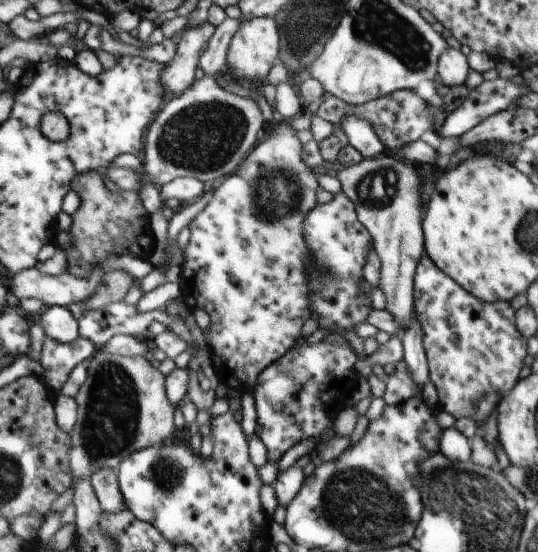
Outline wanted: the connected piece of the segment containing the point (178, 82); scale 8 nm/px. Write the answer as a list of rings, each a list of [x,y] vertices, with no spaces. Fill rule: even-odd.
[[[206,21],[194,28],[184,28],[172,62],[164,65],[160,74],[160,84],[164,86],[168,96],[179,95],[193,84],[202,44],[206,44],[214,34],[215,26]]]

